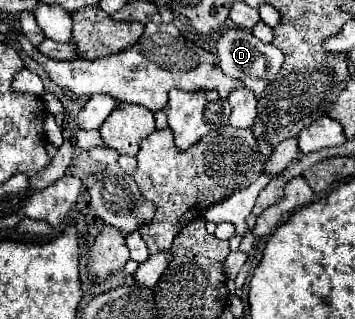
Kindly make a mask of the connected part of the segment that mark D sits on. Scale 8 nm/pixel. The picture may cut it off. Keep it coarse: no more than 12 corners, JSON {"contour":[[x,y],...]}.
{"contour":[[238,26],[220,30],[224,74],[260,96],[284,54]]}

